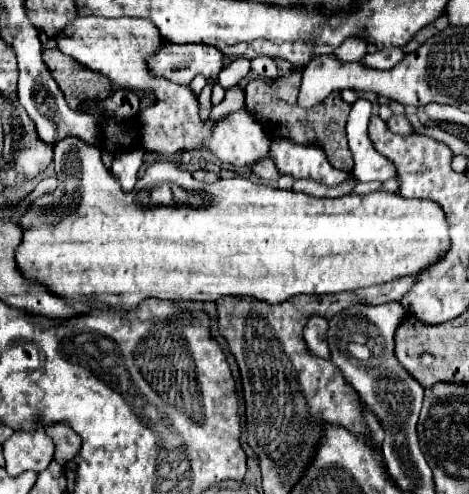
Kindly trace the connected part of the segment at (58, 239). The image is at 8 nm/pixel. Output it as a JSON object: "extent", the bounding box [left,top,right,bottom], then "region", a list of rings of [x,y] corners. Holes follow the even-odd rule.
{"extent":[16,135,450,309],"region":[[[70,135],[70,137],[54,143],[54,165],[56,165],[56,173],[60,173],[60,179],[66,179],[66,177],[78,179],[76,205],[60,207],[58,221],[36,221],[36,203],[34,203],[32,209],[28,211],[28,215],[18,221],[18,225],[24,227],[24,237],[22,237],[20,247],[16,249],[16,261],[18,261],[18,269],[22,269],[22,273],[28,279],[34,279],[34,281],[46,285],[52,293],[62,295],[62,297],[96,297],[100,303],[124,305],[128,309],[136,307],[146,297],[160,297],[160,299],[174,299],[174,301],[182,301],[182,299],[216,301],[218,297],[224,297],[224,295],[254,295],[254,297],[264,299],[268,303],[282,303],[282,301],[286,301],[294,295],[300,295],[300,293],[326,295],[326,293],[340,293],[340,291],[356,291],[362,287],[388,283],[396,277],[418,275],[418,273],[426,271],[428,267],[432,267],[434,263],[438,263],[450,249],[450,237],[448,237],[450,225],[448,225],[446,213],[440,207],[440,203],[430,201],[430,199],[406,199],[400,193],[388,193],[388,191],[376,191],[370,195],[344,195],[338,199],[328,199],[328,197],[320,199],[320,197],[304,195],[304,193],[296,193],[296,191],[272,189],[262,183],[252,183],[250,179],[244,179],[244,177],[218,179],[216,183],[208,185],[208,183],[196,181],[186,169],[180,169],[176,163],[168,163],[168,161],[152,163],[146,169],[144,177],[138,179],[132,193],[124,193],[120,189],[120,185],[116,183],[116,179],[106,171],[106,167],[102,163],[102,149],[78,139],[76,135]],[[162,183],[174,183],[188,193],[200,195],[200,199],[192,199],[192,203],[188,201],[188,203],[180,203],[180,205],[150,205],[150,203],[140,205],[140,199],[148,199],[150,189],[158,187]]]}

